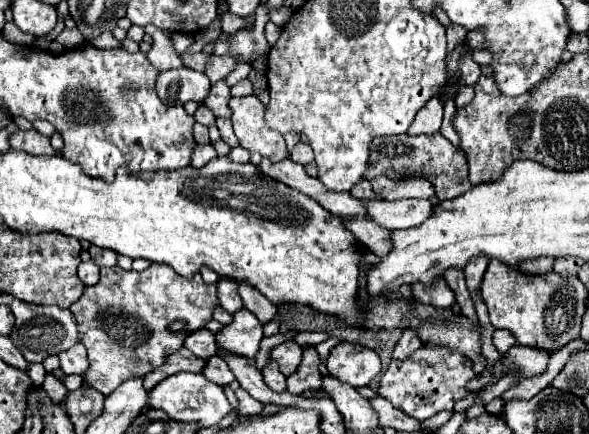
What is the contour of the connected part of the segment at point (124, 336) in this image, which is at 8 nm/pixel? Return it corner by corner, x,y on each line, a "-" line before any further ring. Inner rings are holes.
151,264
143,272
125,272
119,266
101,268
101,280
93,286
85,286
83,296
69,308
77,320
79,340
87,348
89,368
83,374
85,384
109,396
125,380
133,376
145,376
149,370
161,366
169,354
183,346
185,336
205,328
205,324
213,320
213,306
217,306
215,294
217,284
205,284
199,274
193,278
177,276
177,272
173,272
167,264

